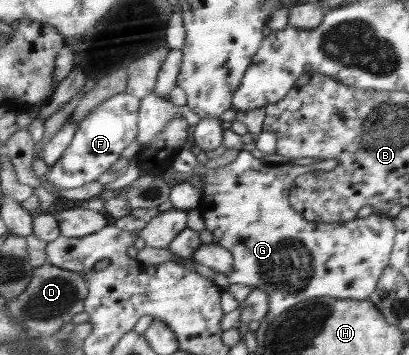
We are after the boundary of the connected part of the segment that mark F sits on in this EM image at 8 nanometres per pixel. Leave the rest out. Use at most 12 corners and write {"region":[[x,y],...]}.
{"region":[[128,92],[81,122],[39,178],[60,189],[100,180],[139,138],[142,99]]}

